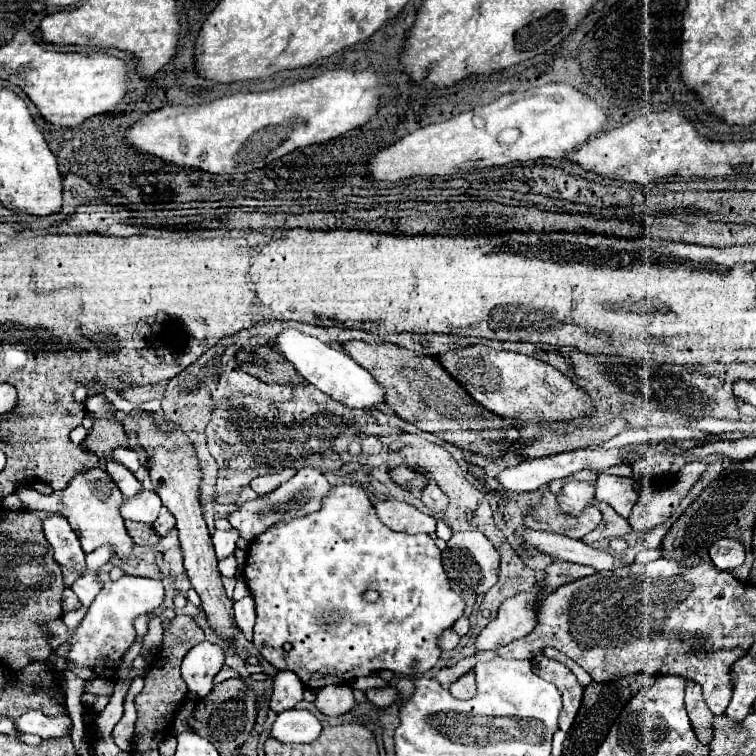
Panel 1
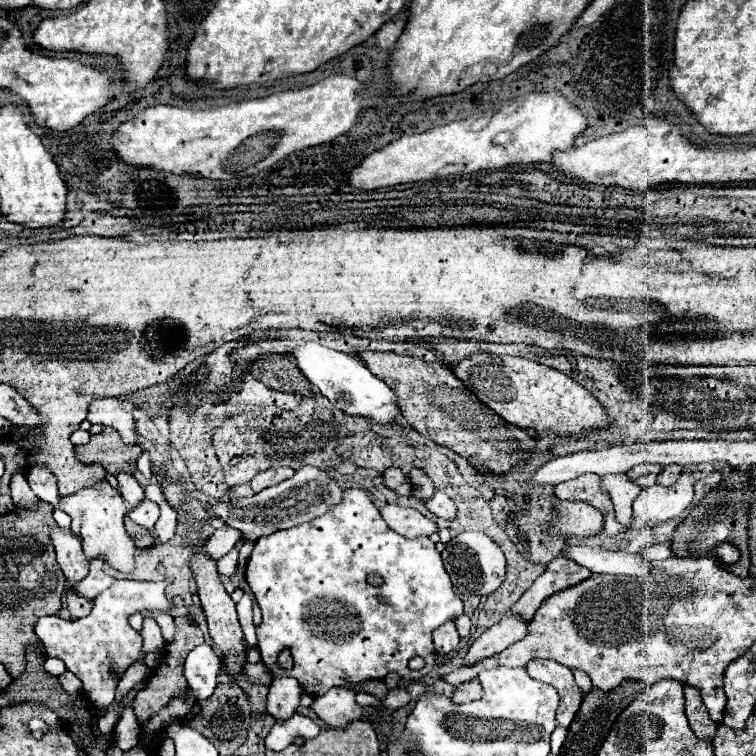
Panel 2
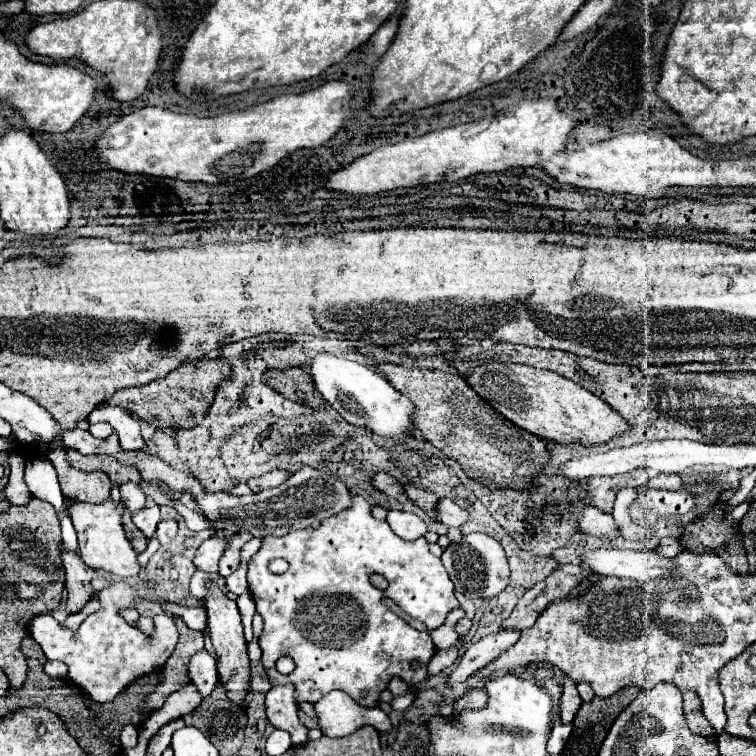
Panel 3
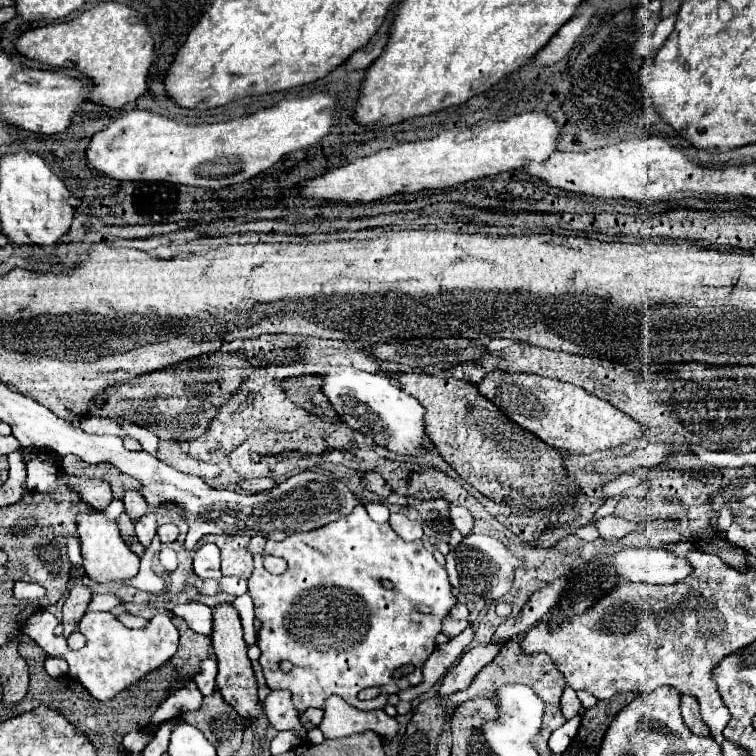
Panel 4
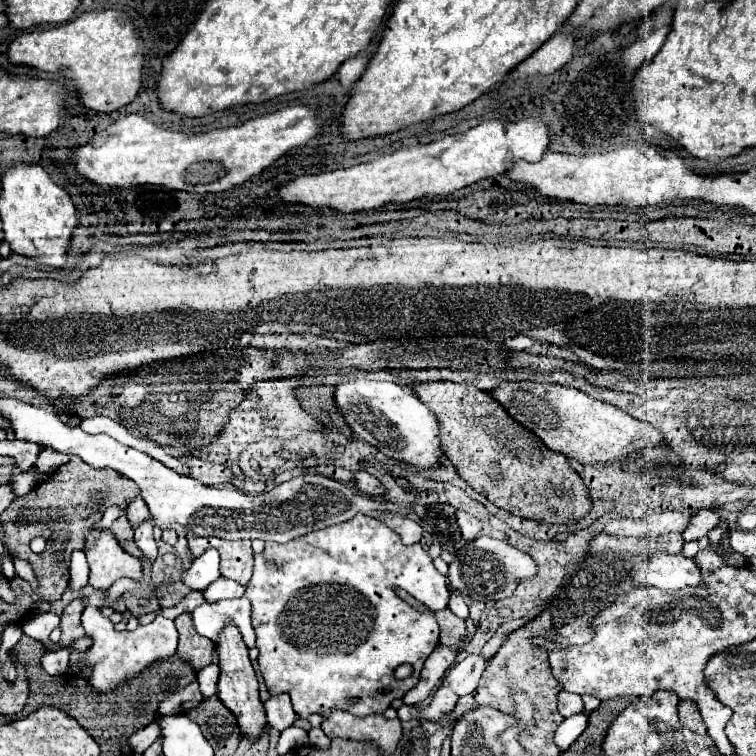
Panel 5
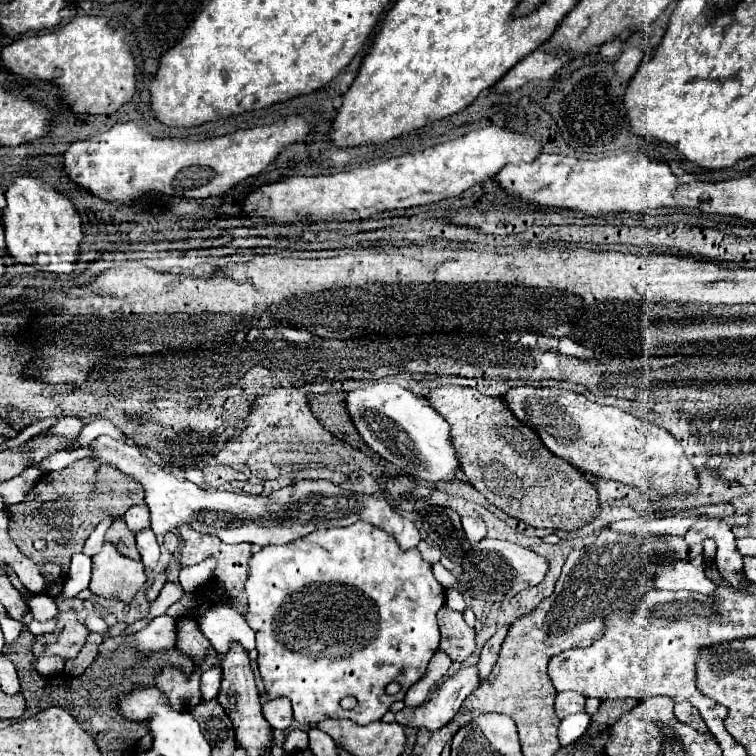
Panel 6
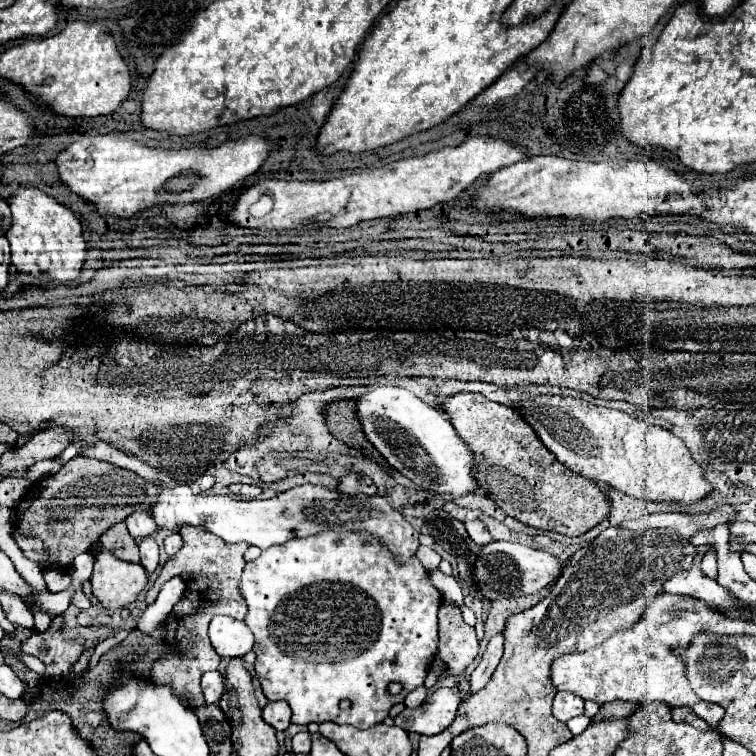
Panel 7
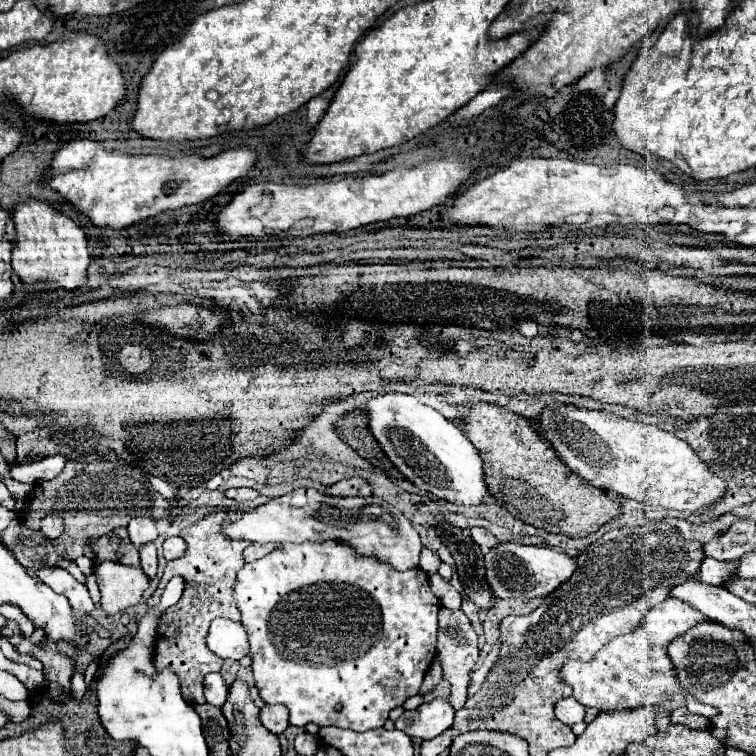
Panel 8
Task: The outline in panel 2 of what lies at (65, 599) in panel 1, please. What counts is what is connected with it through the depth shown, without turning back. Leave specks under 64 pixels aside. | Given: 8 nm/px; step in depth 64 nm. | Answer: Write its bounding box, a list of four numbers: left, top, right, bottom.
[67,590,93,620]

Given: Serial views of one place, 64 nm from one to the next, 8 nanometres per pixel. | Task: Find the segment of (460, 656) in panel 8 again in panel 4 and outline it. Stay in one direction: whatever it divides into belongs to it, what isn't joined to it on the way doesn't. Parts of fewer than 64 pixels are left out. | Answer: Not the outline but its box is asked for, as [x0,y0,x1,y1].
[442,616,470,638]

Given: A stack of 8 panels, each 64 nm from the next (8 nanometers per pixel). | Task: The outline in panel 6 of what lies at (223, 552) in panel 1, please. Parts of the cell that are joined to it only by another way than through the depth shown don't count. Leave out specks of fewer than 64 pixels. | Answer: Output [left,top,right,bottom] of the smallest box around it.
[180,556,216,592]

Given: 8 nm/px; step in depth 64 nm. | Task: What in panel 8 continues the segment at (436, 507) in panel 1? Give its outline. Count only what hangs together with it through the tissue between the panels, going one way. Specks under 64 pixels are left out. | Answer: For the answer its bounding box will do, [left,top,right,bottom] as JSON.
[470,526,498,550]

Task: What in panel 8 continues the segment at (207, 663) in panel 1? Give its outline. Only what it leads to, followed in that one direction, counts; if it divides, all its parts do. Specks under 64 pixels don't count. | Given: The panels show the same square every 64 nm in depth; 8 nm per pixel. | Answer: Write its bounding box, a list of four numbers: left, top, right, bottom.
[204,672,228,706]

